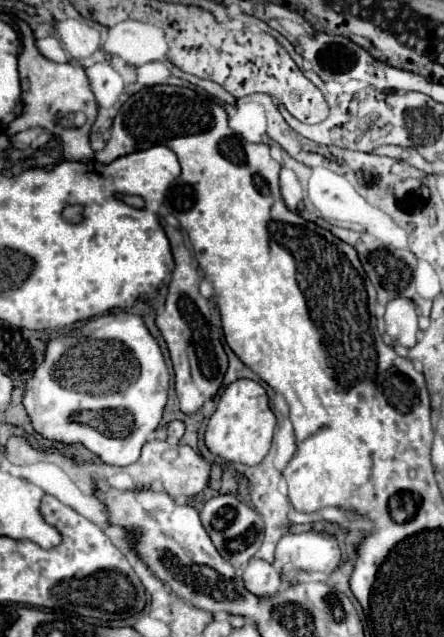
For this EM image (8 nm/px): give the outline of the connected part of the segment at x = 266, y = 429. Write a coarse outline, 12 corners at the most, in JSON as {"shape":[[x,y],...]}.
{"shape":[[253,379],[225,387],[205,445],[259,465],[277,417]]}

